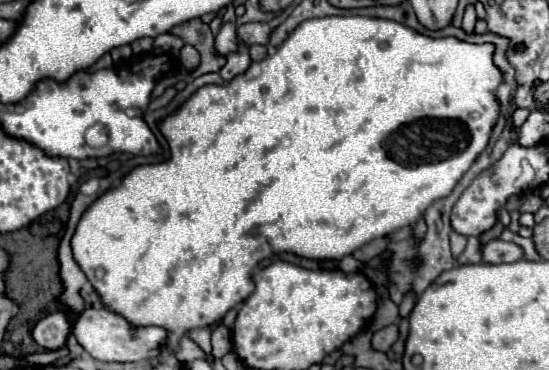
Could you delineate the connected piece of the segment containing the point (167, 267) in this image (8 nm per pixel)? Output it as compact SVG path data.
M325 16L301 22L275 54L253 62L247 74L239 74L229 84L201 86L177 112L159 122L159 130L169 144L171 156L157 164L133 168L123 182L101 194L81 216L71 238L73 258L93 284L95 294L105 308L123 314L131 326L163 326L167 330L167 352L179 346L179 340L193 328L209 328L241 304L251 292L251 270L263 258L279 252L291 252L309 260L341 260L353 254L373 238L381 238L413 224L427 206L447 196L471 162L485 150L491 128L499 116L495 88L503 82L501 72L493 66L491 44L467 44L455 38L429 38L415 30L383 18L367 16Z

